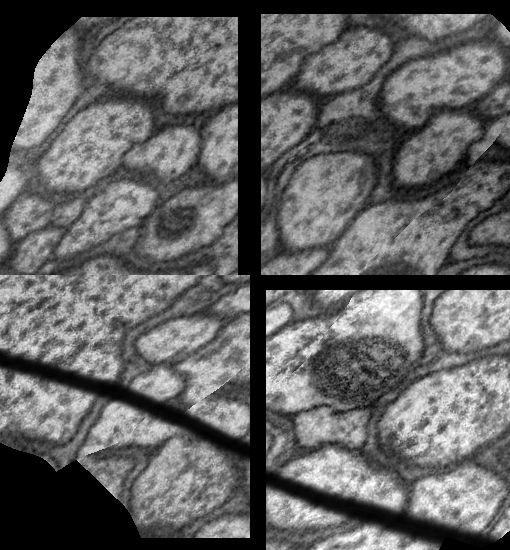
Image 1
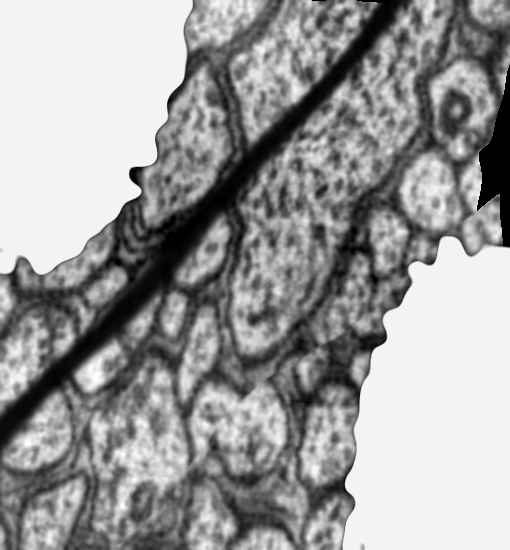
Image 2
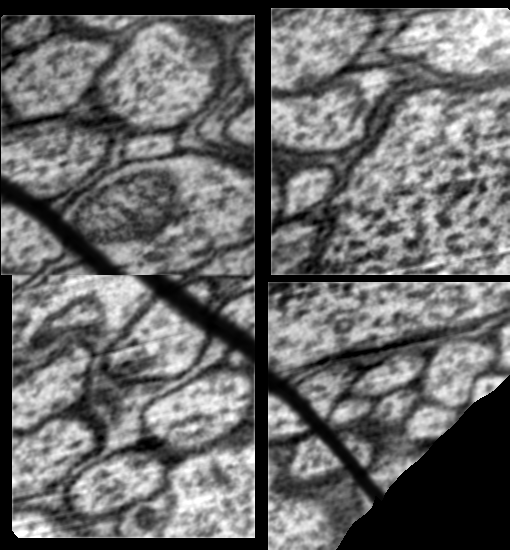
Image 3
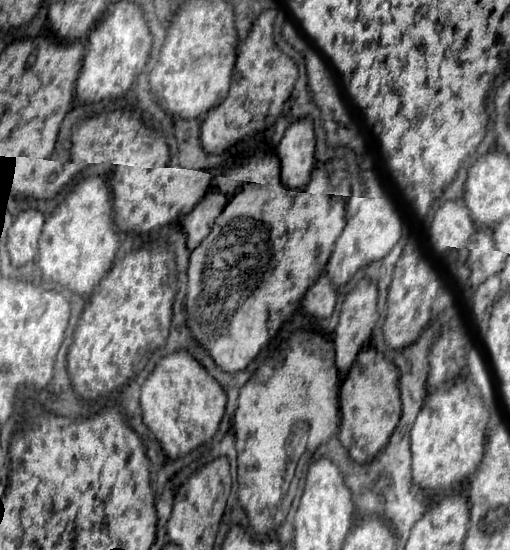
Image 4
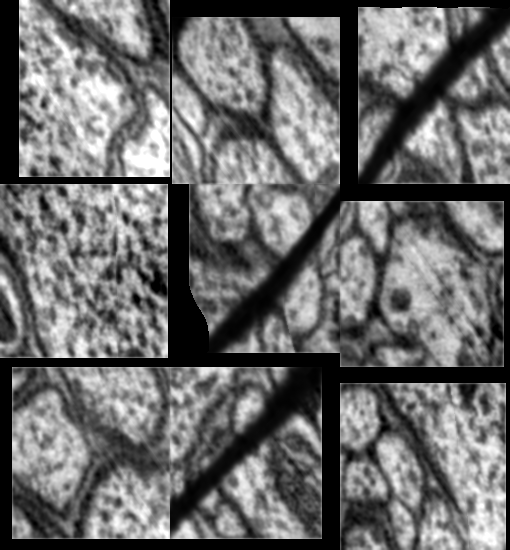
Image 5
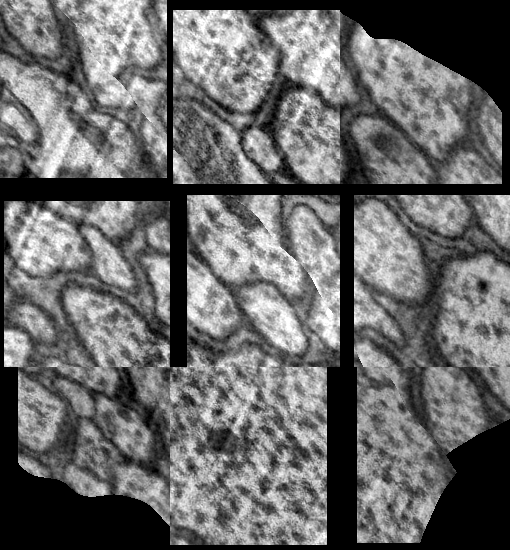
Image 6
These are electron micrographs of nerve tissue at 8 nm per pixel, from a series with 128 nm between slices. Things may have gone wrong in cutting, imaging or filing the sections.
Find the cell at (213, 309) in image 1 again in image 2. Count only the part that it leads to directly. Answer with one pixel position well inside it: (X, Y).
(172, 317)

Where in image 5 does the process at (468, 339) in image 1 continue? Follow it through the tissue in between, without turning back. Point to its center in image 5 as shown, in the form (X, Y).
(42, 450)

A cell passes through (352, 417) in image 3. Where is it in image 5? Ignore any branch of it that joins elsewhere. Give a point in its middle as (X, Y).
(403, 524)

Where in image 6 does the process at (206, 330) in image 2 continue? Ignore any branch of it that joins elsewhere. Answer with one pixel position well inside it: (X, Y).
(107, 262)

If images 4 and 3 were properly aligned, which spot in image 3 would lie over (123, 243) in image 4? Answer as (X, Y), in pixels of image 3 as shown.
(77, 113)

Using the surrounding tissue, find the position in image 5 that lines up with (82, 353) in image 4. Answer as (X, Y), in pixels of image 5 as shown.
(148, 390)

